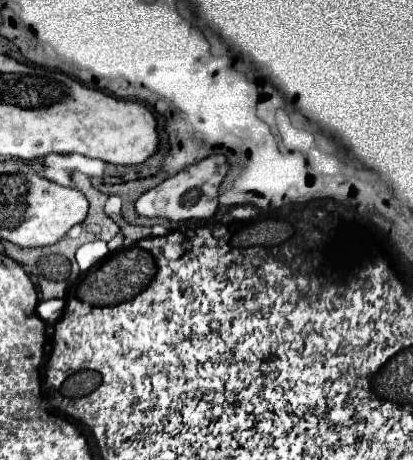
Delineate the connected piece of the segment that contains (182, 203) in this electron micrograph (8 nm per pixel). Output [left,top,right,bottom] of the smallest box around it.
[137,156,229,222]

